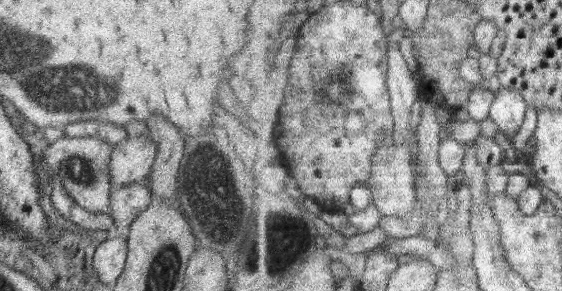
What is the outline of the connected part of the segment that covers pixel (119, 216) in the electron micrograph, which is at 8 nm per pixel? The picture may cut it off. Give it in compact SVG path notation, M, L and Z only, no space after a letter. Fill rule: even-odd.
M145 181L131 182L110 192L111 217L115 227L130 227L130 223L149 205L153 198Z

